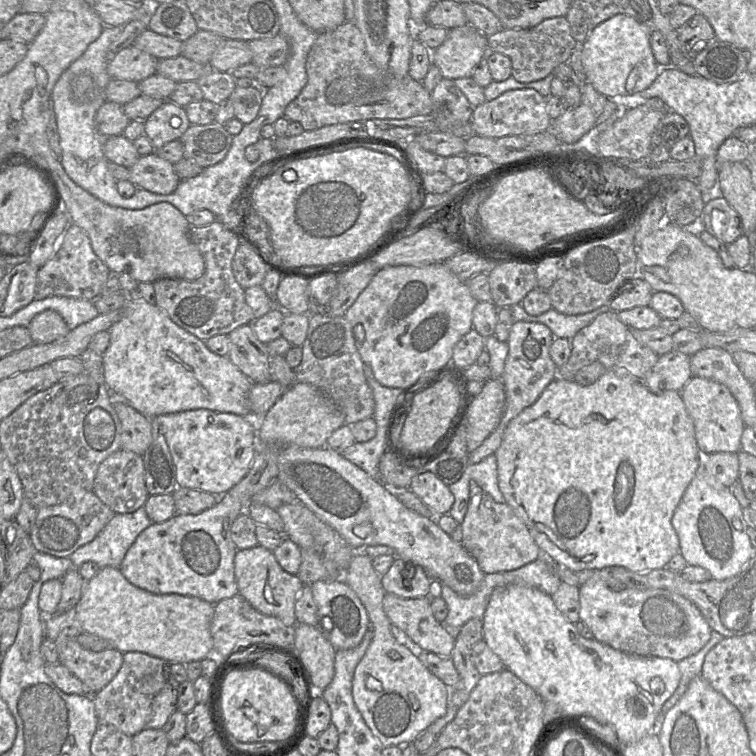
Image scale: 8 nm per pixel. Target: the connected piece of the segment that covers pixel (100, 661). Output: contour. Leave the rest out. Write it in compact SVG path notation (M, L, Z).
M58 638L56 644L59 663L67 667L86 687L85 695L94 695L104 688L117 674L123 663L123 653L115 648L100 652L84 649L75 638Z

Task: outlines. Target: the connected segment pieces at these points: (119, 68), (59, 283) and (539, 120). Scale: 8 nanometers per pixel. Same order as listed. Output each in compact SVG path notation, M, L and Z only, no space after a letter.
M131 45L110 58L107 71L111 79L139 83L156 73L158 60L160 59Z
M70 223L52 257L38 269L34 300L50 296L94 300L100 295L111 274L109 268L94 253L87 234Z
M523 88L507 90L497 98L474 107L470 121L475 135L500 138L548 130L552 119L546 111L545 97L532 88Z

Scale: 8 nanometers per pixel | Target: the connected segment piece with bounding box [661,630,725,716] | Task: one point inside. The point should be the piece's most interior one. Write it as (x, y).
(690, 667)

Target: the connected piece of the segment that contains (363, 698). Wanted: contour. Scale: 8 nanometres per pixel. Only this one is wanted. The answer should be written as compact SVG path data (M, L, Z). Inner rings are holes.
M356 551L342 579L366 608L373 631L373 638L353 675L354 703L383 747L413 744L420 733L446 714L450 688L423 664L421 652L427 651L406 645L406 640L412 640L391 624L383 608L386 591L382 587L381 576L372 567L372 559ZM390 650L397 651L400 658L390 659Z

